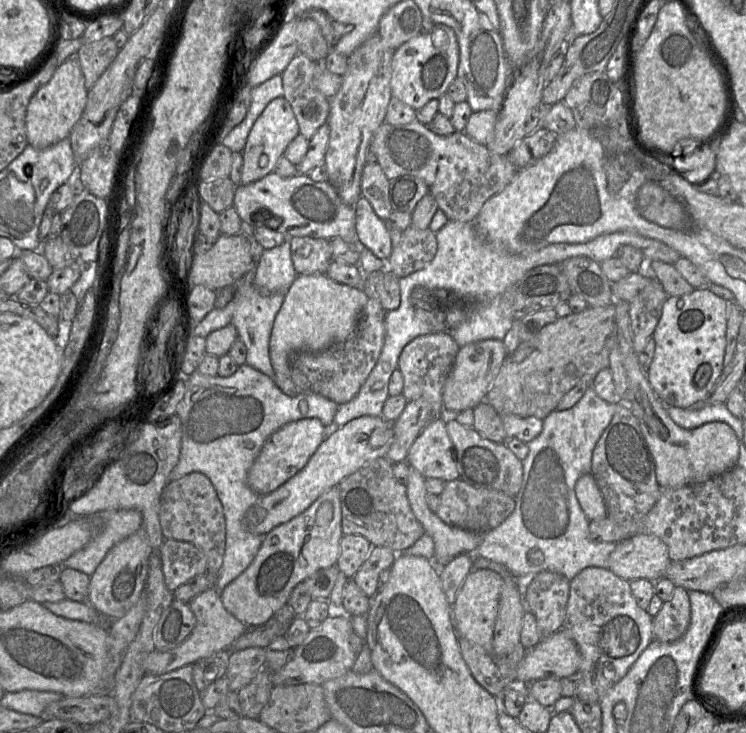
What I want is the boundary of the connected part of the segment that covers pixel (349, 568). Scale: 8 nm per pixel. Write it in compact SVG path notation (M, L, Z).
M343 535L340 541L340 554L336 563L339 571L348 579L353 579L372 547L372 544L361 535Z

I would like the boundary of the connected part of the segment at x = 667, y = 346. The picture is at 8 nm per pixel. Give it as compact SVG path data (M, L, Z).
M710 289L667 297L654 330L655 352L647 378L666 406L689 408L703 400L723 372L726 351L728 301Z

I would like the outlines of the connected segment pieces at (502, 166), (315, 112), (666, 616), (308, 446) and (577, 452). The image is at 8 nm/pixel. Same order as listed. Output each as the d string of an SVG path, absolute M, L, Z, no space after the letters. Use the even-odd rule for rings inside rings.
M417 120L405 125L384 122L375 132L370 149L388 180L403 175L422 179L438 208L451 221L474 222L484 203L501 192L518 173L508 155L492 153L464 132L436 135Z
M302 53L293 57L282 72L284 98L290 103L299 126L299 132L308 141L327 123L329 98L315 85L317 61Z
M675 586L672 597L663 602L660 611L653 617L654 640L674 642L686 633L691 619L688 591Z
M317 418L286 423L265 442L248 472L248 485L259 496L275 491L299 472L326 437L326 427Z
M590 386L576 405L566 410L554 410L543 419L541 433L528 443L529 453L522 461L522 485L514 497L515 509L498 527L483 534L474 557L480 556L503 565L516 580L527 580L542 571L551 571L573 579L587 567L608 567L615 542L595 542L590 538L590 520L582 510L575 493L577 480L591 473L593 450L603 431L611 422L618 404L601 399Z

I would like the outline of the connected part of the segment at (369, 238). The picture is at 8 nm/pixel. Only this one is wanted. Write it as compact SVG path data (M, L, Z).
M360 197L355 209L357 240L376 257L387 260L392 252L391 236L385 221L380 219L364 197Z

